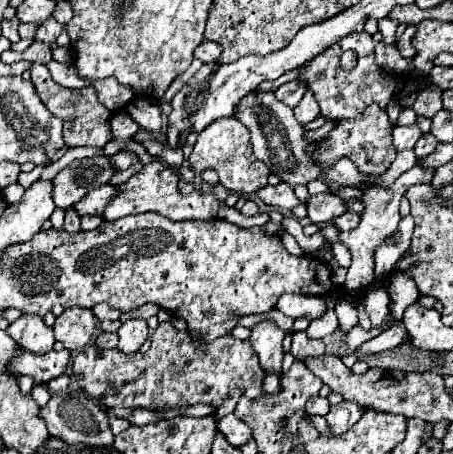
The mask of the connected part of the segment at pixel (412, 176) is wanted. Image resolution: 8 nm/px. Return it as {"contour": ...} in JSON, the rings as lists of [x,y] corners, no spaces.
{"contour":[[[413,167],[409,171],[405,171],[391,187],[369,187],[363,191],[363,195],[359,197],[359,203],[363,205],[363,213],[361,213],[361,223],[353,233],[341,233],[341,241],[349,247],[351,255],[353,255],[353,263],[347,271],[347,281],[345,281],[345,289],[349,295],[355,295],[359,291],[363,291],[365,287],[369,287],[375,281],[375,265],[373,265],[373,253],[375,247],[379,247],[389,235],[393,235],[393,231],[397,229],[401,217],[399,217],[399,201],[401,195],[405,193],[405,189],[409,185],[417,185],[421,183],[429,183],[433,179],[433,171],[429,169],[421,169],[421,167]]]}

